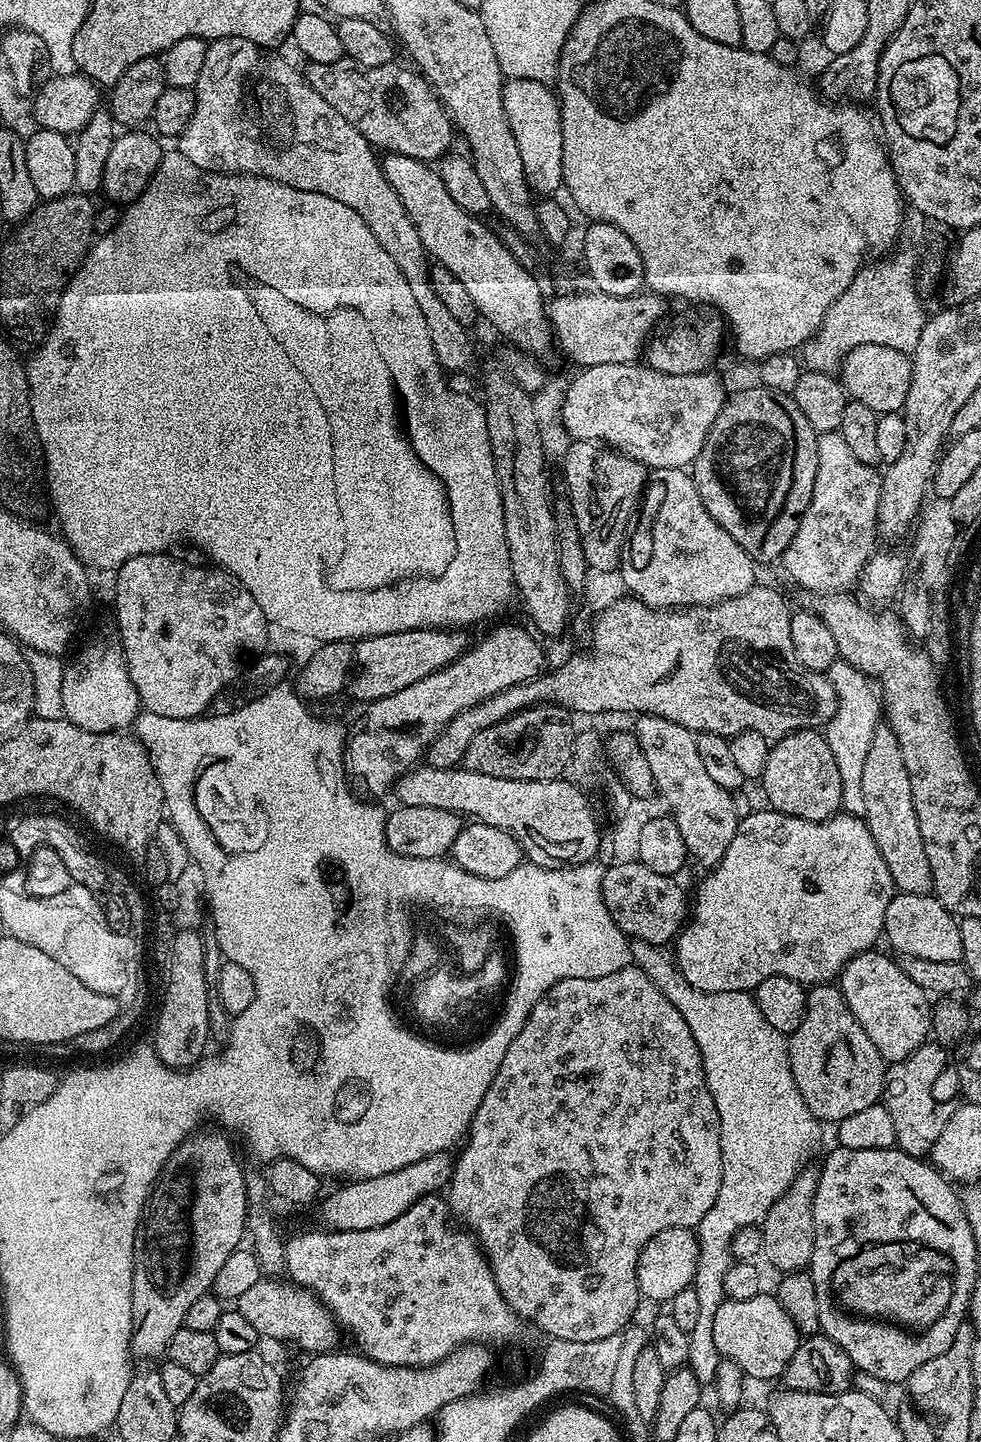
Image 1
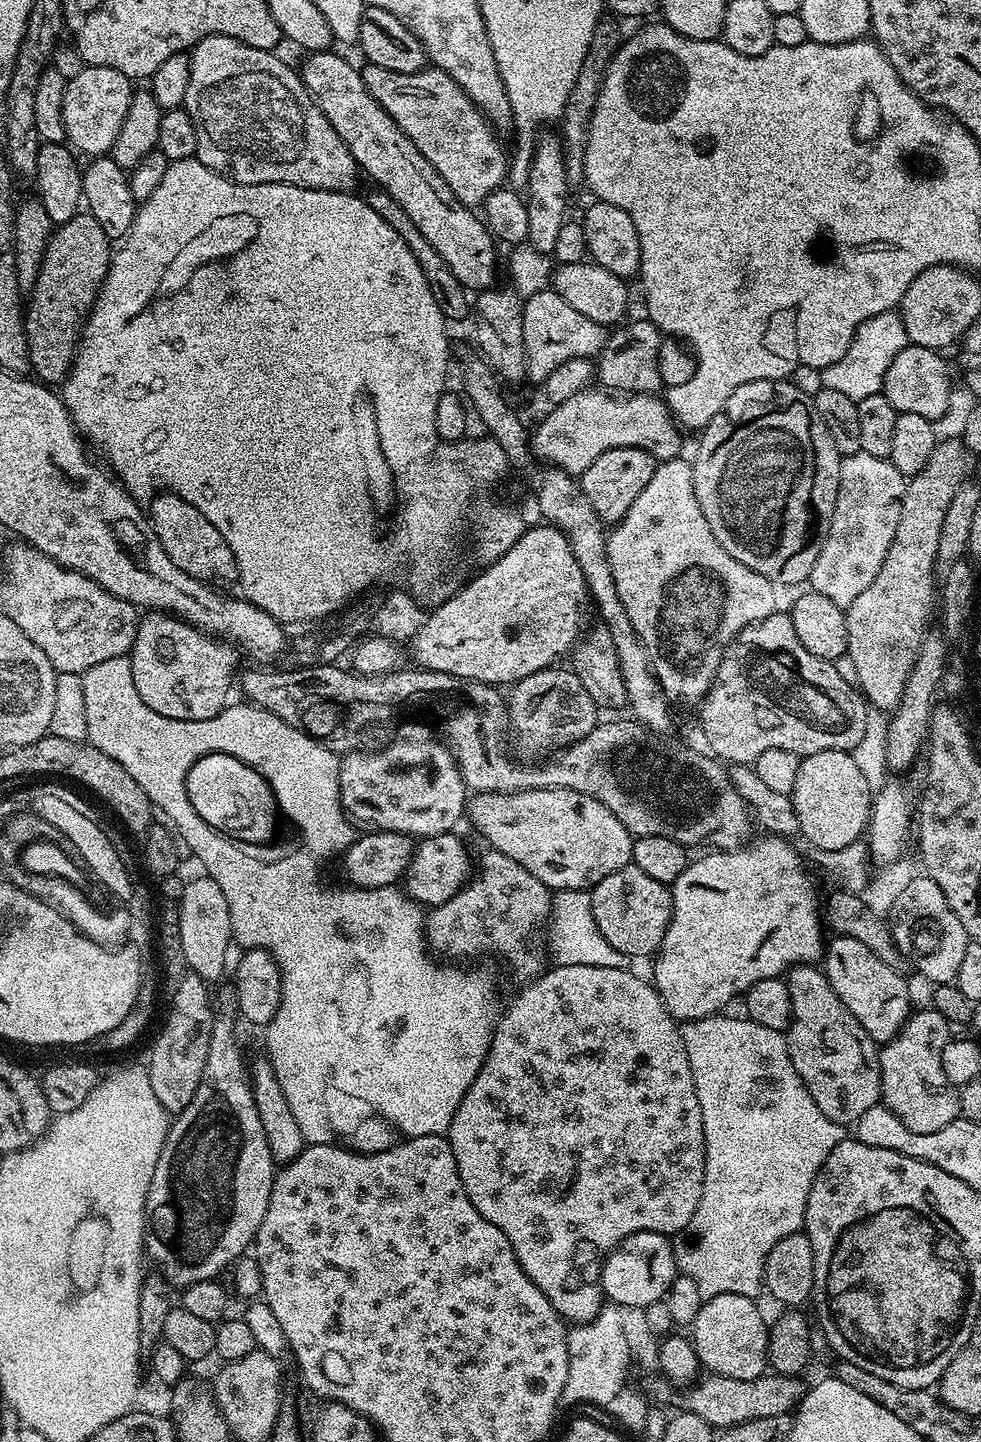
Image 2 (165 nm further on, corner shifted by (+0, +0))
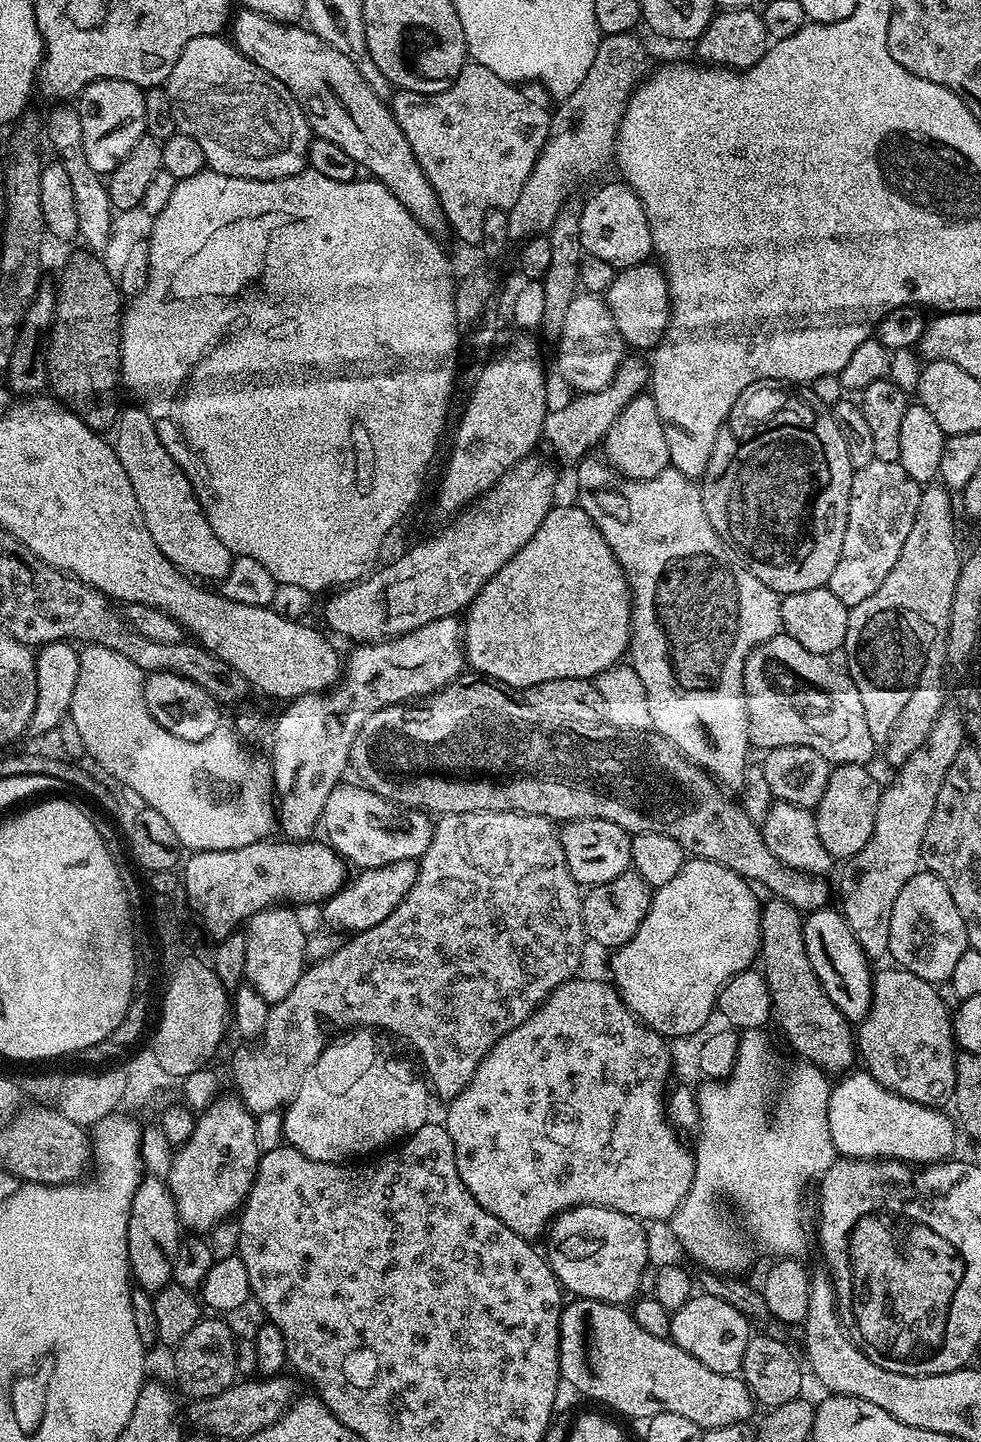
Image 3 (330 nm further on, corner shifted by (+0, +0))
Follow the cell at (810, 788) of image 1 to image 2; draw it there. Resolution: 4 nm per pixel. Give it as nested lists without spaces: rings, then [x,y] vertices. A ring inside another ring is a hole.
[[[822,750],[818,754],[810,754],[803,757],[792,779],[792,791],[790,797],[797,815],[799,824],[799,835],[808,839],[807,843],[817,847],[818,850],[841,850],[842,847],[849,847],[855,840],[865,835],[866,827],[872,812],[872,791],[866,784],[865,775],[858,770],[851,752],[842,750]]]

